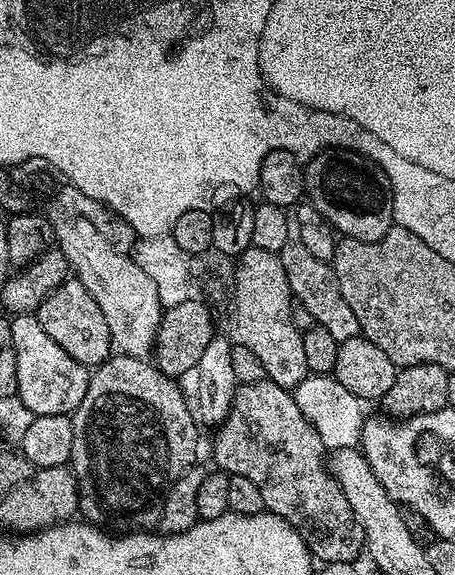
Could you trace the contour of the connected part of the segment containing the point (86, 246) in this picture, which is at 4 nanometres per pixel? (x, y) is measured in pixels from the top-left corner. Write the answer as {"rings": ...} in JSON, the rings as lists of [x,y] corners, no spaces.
{"rings":[[[59,217],[53,220],[54,241],[57,250],[62,250],[64,258],[70,262],[73,274],[92,293],[96,305],[100,305],[100,313],[104,313],[104,321],[108,321],[108,333],[111,344],[121,354],[137,359],[146,359],[154,350],[154,338],[158,336],[158,326],[162,320],[163,306],[160,301],[160,293],[156,289],[156,281],[136,265],[136,261],[129,254],[119,251],[112,245],[108,238],[104,237],[91,224],[91,222],[79,218]]]}

